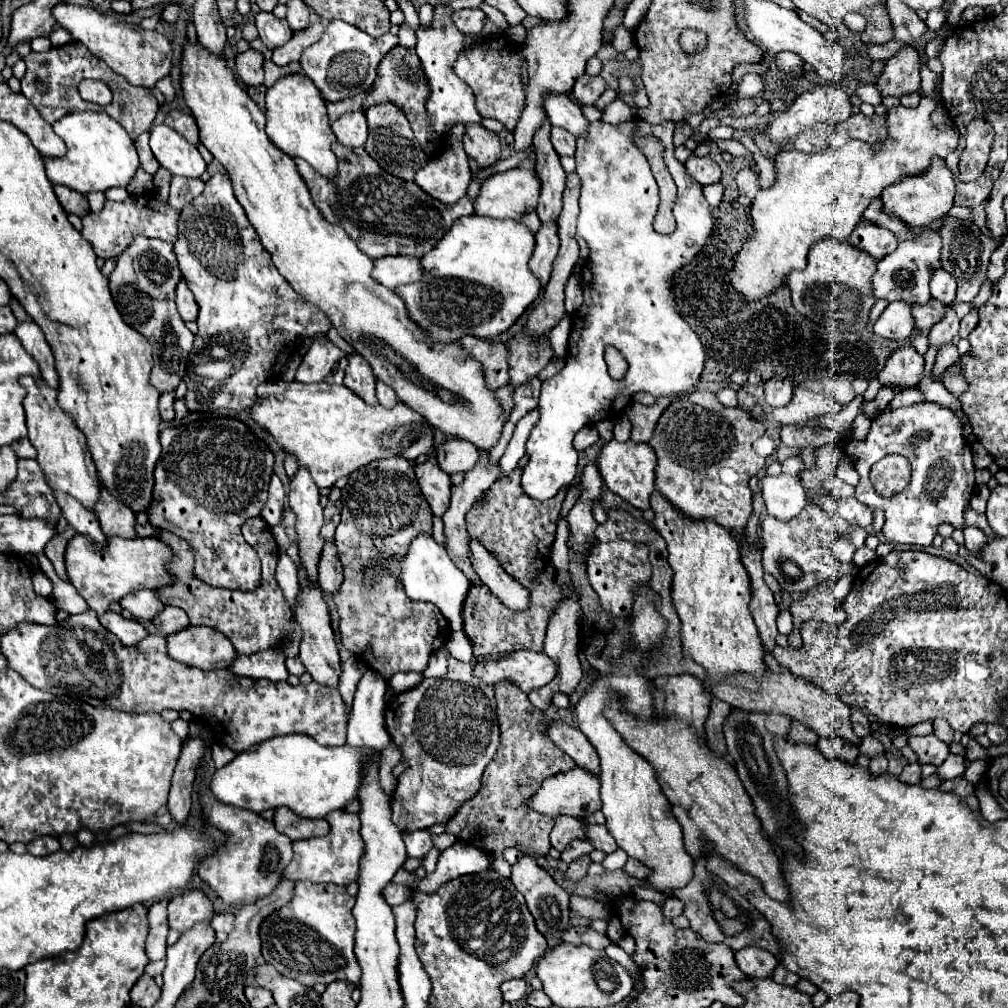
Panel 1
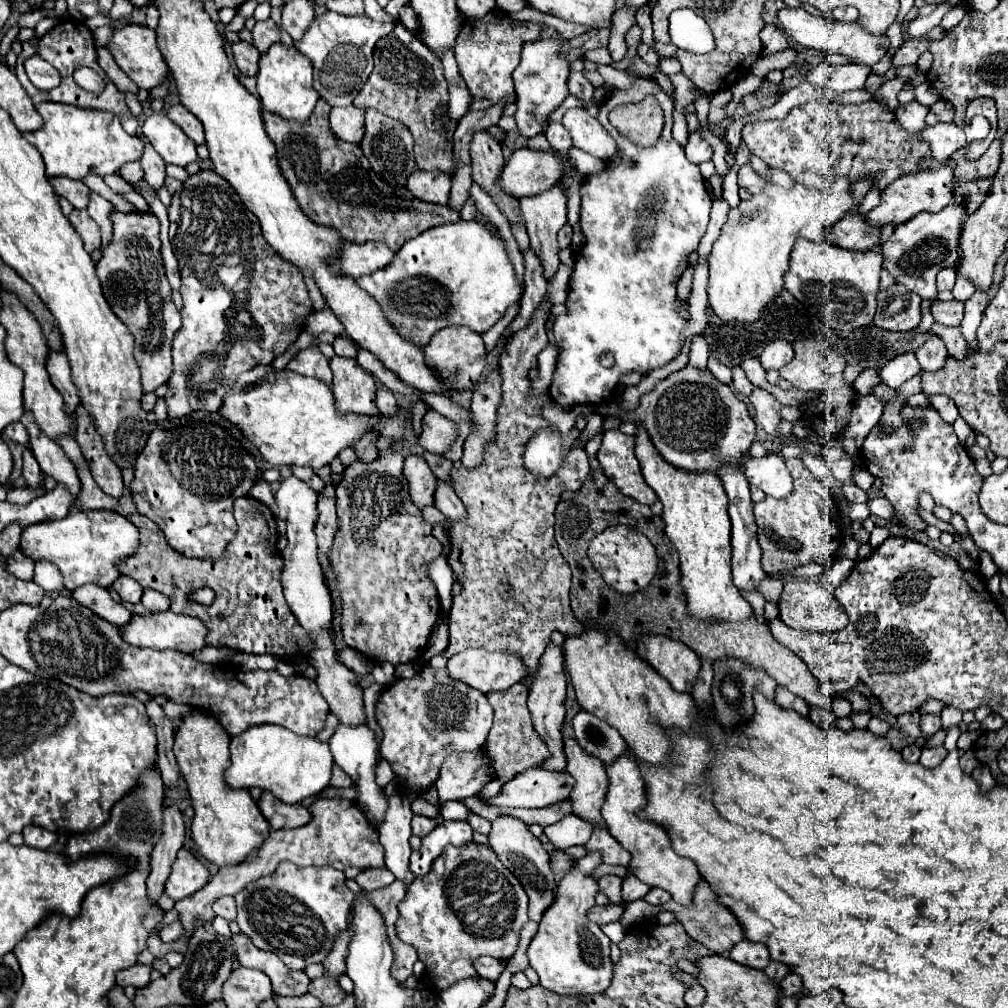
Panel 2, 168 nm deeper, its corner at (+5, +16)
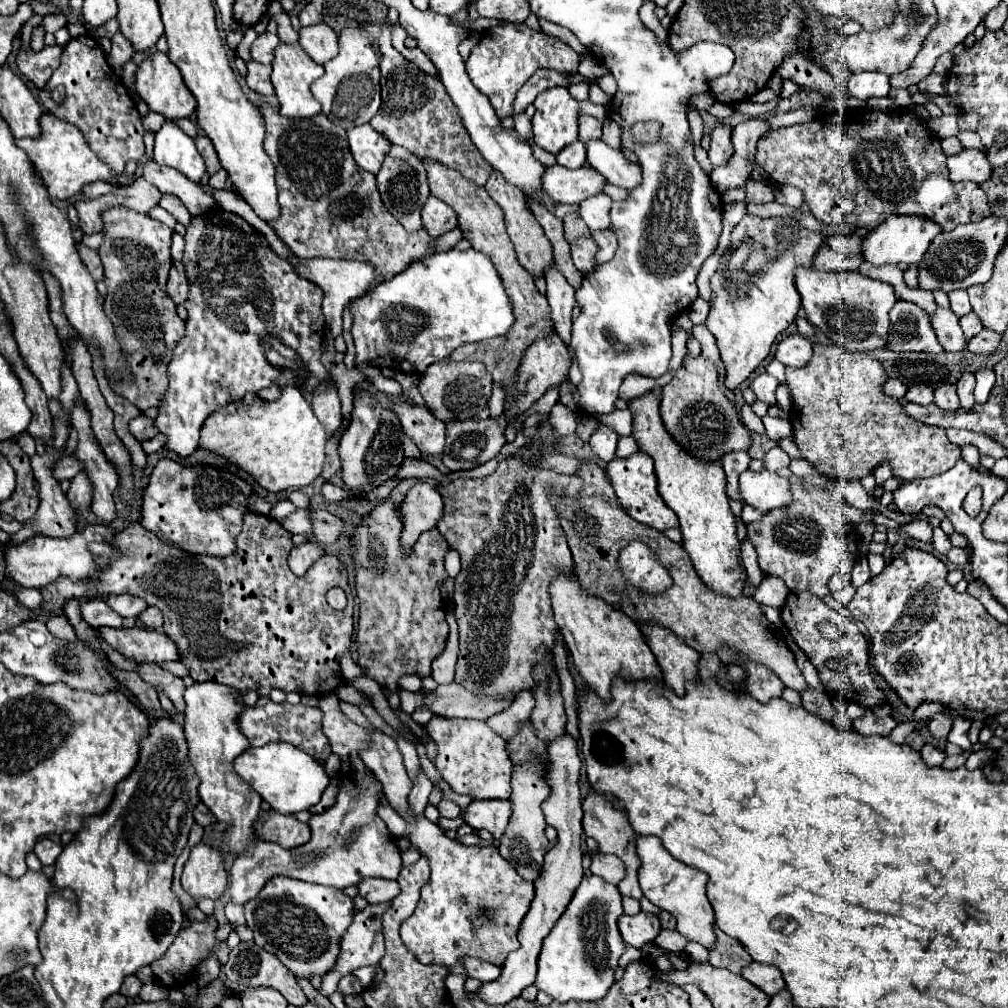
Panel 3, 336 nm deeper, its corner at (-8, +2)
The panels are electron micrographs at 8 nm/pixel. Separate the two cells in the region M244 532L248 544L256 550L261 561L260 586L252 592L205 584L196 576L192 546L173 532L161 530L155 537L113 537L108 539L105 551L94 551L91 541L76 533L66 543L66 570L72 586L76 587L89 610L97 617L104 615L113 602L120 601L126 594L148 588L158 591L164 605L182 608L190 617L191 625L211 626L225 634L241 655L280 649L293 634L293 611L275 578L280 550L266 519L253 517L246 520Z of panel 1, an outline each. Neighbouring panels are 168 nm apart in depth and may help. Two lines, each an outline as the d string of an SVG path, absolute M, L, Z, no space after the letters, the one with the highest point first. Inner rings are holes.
M253 517L244 522L244 536L248 544L256 550L261 561L261 582L257 590L241 592L227 588L217 588L205 584L195 573L195 554L186 540L173 532L158 530L157 538L172 547L176 562L172 563L172 571L176 574L176 582L170 587L157 589L164 605L182 608L191 625L211 626L216 628L227 639L230 639L237 652L254 654L268 649L280 649L293 634L293 611L284 599L282 589L276 581L275 570L279 561L280 550L272 535L272 527L261 517Z
M76 533L66 543L65 564L72 586L84 597L89 610L100 617L109 611L113 602L120 601L130 592L144 588L157 590L170 587L176 582L172 563L176 557L172 547L155 537L127 539L113 537L108 539L105 551L94 551L91 541L86 536Z

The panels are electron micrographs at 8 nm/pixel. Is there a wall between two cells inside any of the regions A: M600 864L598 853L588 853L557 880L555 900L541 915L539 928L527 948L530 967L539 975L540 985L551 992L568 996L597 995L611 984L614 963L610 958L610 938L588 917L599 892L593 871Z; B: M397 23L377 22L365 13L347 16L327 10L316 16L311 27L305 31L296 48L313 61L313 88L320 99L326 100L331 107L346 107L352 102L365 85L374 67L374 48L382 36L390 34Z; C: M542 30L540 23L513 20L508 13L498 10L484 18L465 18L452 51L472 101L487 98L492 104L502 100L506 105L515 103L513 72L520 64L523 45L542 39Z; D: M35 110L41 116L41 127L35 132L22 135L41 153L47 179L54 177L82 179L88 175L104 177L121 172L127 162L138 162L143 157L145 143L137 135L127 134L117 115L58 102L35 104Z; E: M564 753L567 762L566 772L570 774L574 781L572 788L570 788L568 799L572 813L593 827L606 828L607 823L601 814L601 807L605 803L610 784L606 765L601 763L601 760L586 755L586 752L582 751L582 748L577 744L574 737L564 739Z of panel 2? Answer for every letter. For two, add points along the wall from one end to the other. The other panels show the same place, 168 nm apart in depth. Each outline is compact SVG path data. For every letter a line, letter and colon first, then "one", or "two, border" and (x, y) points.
A: one
B: one
C: one
D: one
E: one

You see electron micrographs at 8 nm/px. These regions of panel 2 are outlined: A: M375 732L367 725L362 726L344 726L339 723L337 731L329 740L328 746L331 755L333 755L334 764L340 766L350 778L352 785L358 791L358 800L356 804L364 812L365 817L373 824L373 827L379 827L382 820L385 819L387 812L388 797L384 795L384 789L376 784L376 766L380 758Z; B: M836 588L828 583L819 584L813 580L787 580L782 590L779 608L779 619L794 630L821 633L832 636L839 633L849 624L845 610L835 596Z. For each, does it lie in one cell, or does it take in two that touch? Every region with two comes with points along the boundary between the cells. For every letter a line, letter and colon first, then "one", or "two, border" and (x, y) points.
A: one
B: one

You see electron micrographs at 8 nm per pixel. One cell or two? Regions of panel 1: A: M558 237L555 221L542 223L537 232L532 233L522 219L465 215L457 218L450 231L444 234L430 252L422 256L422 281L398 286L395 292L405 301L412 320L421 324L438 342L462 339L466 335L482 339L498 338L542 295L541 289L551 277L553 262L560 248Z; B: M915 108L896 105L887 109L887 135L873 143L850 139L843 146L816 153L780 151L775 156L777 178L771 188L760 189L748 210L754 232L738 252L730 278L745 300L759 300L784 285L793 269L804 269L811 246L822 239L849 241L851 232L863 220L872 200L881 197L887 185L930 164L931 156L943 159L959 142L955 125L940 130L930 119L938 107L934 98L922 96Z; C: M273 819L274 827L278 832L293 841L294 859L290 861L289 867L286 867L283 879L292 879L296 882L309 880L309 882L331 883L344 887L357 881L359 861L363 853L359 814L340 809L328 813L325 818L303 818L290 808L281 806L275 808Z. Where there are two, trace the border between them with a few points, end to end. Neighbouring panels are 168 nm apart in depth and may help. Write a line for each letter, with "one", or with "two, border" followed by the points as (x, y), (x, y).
A: two, border (534, 233), (534, 247), (528, 265), (529, 269), (543, 286)
B: one
C: two, border (325, 818), (329, 824), (328, 832), (323, 835), (305, 837), (293, 841)

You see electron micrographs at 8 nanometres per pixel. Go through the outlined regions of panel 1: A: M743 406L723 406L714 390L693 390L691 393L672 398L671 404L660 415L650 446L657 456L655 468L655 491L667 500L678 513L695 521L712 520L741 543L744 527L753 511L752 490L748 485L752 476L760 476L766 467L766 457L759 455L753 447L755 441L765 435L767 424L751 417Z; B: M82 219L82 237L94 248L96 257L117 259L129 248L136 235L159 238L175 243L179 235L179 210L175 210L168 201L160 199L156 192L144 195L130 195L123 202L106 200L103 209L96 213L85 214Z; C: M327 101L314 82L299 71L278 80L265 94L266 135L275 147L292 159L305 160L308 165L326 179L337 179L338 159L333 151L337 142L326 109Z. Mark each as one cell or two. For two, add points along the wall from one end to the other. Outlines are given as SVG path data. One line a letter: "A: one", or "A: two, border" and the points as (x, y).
A: one
B: one
C: one

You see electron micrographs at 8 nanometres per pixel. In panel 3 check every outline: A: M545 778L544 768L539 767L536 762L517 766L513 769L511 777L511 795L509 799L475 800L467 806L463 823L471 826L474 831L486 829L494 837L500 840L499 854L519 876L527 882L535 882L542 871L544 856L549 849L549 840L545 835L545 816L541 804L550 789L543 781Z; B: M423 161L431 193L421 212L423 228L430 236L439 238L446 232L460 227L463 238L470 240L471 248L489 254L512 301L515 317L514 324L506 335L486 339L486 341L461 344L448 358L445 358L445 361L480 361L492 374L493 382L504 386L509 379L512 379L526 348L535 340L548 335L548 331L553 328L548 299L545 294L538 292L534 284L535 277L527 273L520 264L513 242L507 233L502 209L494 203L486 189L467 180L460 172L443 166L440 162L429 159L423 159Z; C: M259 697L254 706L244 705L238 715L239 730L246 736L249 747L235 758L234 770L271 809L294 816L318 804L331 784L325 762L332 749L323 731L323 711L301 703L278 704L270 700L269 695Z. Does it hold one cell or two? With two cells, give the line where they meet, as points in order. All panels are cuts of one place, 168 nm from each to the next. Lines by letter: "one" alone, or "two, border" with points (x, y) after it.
A: two, border (509, 799), (511, 814), (499, 839)
B: two, border (431, 195), (442, 199), (454, 210), (458, 226)
C: two, border (249, 747), (260, 746), (268, 741), (284, 740), (307, 751), (324, 763)

